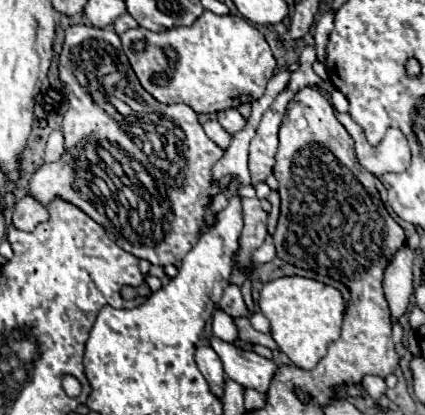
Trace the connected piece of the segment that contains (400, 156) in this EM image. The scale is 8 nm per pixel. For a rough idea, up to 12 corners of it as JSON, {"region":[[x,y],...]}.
{"region":[[349,113],[337,119],[353,137],[357,159],[369,173],[409,169],[409,143],[389,129],[377,147]]}

